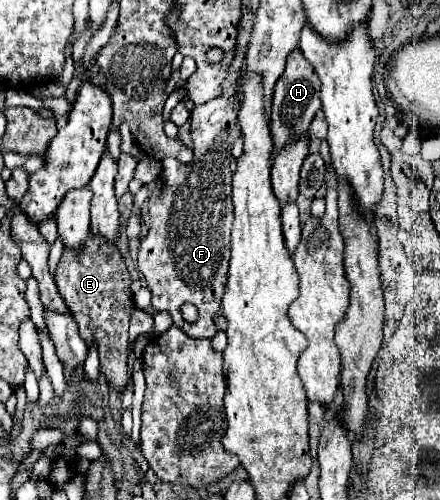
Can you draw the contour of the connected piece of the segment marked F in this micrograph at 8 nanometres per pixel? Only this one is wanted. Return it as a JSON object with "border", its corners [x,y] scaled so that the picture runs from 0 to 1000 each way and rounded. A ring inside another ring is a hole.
{"border":[[[495,194],[495,198],[482,198],[464,210],[450,210],[441,214],[436,222],[436,282],[441,282],[441,322],[432,330],[414,330],[414,326],[400,326],[395,318],[373,318],[373,334],[368,334],[368,346],[364,346],[364,362],[368,366],[355,366],[355,374],[345,378],[341,386],[341,462],[336,470],[318,482],[318,502],[314,502],[314,534],[332,558],[332,574],[345,582],[345,614],[355,622],[382,622],[395,638],[395,650],[405,658],[414,658],[427,674],[436,678],[482,678],[491,670],[491,654],[486,654],[486,626],[500,626],[500,594],[505,594],[505,582],[509,582],[509,566],[514,566],[514,546],[518,546],[518,522],[523,522],[523,454],[527,454],[527,438],[532,438],[532,422],[527,422],[527,398],[523,398],[523,382],[527,382],[527,338],[523,330],[514,330],[514,314],[523,314],[523,298],[527,298],[527,286],[545,274],[545,250],[541,250],[541,238],[536,238],[536,222],[541,222],[541,194],[527,194],[527,198],[509,198],[509,194]],[[414,606],[441,606],[455,622],[455,634],[441,650],[427,650],[414,630],[409,630],[409,610]]]}

